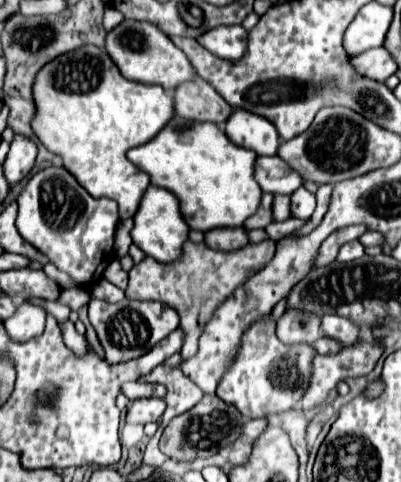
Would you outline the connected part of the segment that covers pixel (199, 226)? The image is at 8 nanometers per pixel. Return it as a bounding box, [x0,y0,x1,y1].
[127,116,263,230]

